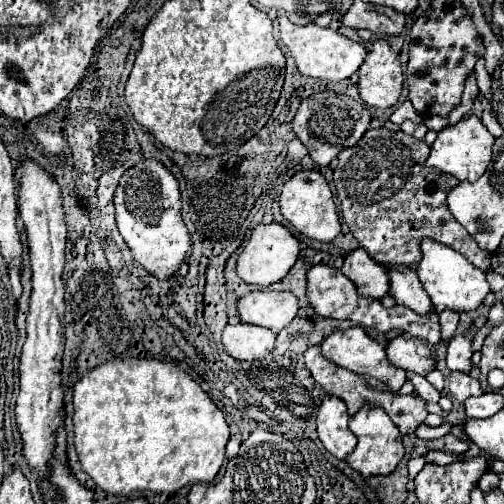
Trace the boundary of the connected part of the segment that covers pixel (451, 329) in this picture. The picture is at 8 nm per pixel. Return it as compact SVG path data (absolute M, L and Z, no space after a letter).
M448 308L440 312L440 326L442 326L442 340L450 340L456 332L456 326L458 326L458 318L460 314L458 312L450 312Z

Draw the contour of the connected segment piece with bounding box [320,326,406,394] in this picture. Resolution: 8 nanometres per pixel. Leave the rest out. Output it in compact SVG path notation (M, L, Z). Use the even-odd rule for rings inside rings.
M354 326L354 328L348 328L344 332L334 332L332 336L328 336L322 344L322 354L332 360L334 364L350 370L350 372L356 372L356 374L366 374L366 376L372 376L380 382L384 382L390 392L398 392L402 388L402 384L406 382L406 372L402 368L396 368L394 364L390 364L388 356L386 356L386 348L382 344L378 344L374 338L370 338L362 328Z

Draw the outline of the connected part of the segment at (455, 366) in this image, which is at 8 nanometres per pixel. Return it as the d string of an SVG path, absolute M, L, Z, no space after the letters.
M478 316L474 320L474 326L472 330L464 332L464 334L458 334L450 340L450 346L448 346L448 356L446 356L446 362L448 362L448 368L452 372L462 372L462 374L470 374L472 370L472 338L474 334L486 324L487 316Z

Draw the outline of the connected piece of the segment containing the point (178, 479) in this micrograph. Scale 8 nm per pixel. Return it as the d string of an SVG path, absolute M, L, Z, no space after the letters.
M128 358L128 360L114 360L104 362L88 370L76 384L74 384L74 444L76 452L82 464L82 470L90 474L90 478L110 494L134 494L134 492L176 492L188 482L212 482L224 462L224 448L228 442L228 424L224 420L224 414L216 408L216 404L210 400L210 396L176 364L154 360L154 358Z

